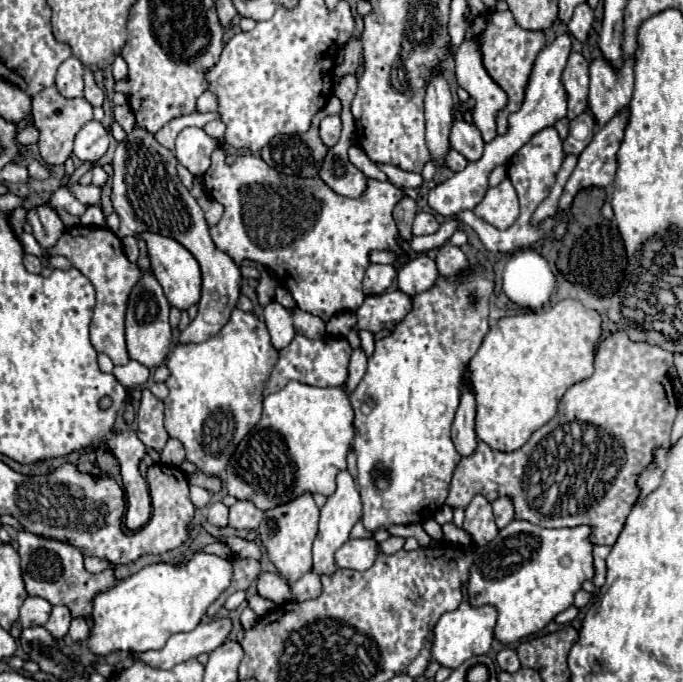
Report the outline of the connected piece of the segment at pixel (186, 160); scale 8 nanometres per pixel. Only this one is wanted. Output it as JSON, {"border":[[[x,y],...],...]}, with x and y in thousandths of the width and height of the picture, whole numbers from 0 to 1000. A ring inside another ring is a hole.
{"border":[[[268,188],[256,205],[259,235],[288,261],[303,252],[312,220],[315,205],[303,199],[297,188]]]}

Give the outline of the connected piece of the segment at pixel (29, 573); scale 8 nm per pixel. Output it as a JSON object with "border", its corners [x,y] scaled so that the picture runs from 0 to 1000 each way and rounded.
{"border":[[[31,777],[25,783],[28,795],[28,815],[31,815],[31,836],[34,836],[34,853],[42,868],[42,874],[57,874],[72,880],[78,889],[92,886],[104,894],[107,906],[133,906],[136,894],[136,877],[148,868],[163,865],[168,859],[171,848],[165,833],[157,833],[145,842],[133,842],[122,830],[122,812],[86,792],[72,792],[51,786],[40,777]]]}

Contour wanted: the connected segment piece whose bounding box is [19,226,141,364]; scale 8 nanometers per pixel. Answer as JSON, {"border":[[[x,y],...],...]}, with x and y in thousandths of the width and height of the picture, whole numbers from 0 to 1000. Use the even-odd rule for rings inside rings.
{"border":[[[107,331],[95,337],[95,343],[86,349],[86,355],[75,367],[63,367],[45,342],[32,342],[28,352],[34,359],[35,370],[56,378],[73,374],[98,375],[104,387],[122,399],[133,416],[142,425],[142,449],[133,469],[133,504],[142,516],[157,519],[165,534],[186,534],[186,510],[183,510],[183,455],[189,431],[204,413],[204,390],[192,387],[186,375],[180,372],[177,352],[157,334],[127,334],[127,331]]]}

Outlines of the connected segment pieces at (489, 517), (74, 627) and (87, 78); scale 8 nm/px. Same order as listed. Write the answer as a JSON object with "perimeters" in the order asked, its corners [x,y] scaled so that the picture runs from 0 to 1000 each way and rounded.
{"perimeters":[[[[695,727],[687,739],[687,745],[681,748],[678,777],[684,777],[690,783],[690,789],[698,801],[713,798],[716,792],[722,792],[728,786],[731,777],[725,771],[719,739],[707,727]]],[[[107,909],[107,912],[104,912],[101,933],[107,935],[107,941],[119,941],[119,938],[124,938],[127,930],[130,930],[130,915],[127,915],[127,912],[119,912],[119,909]]],[[[124,98],[123,107],[123,144],[136,155],[149,155],[154,141],[152,135],[141,123],[138,107]]]]}

